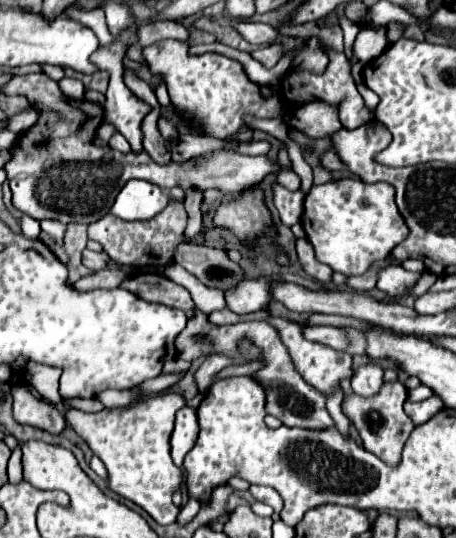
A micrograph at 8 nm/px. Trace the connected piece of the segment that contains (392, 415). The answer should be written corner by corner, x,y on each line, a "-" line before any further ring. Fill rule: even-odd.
386,382
382,386
382,390
372,398
362,398
358,394
352,394
352,396
346,396
342,402
342,410
352,420
352,424
356,426
364,448
370,450
372,454
376,454
382,462
386,462
390,466
398,464
402,446
408,440
410,432
414,430
414,422
406,416
404,408
402,408
406,398
408,398
408,390
404,388
404,384

